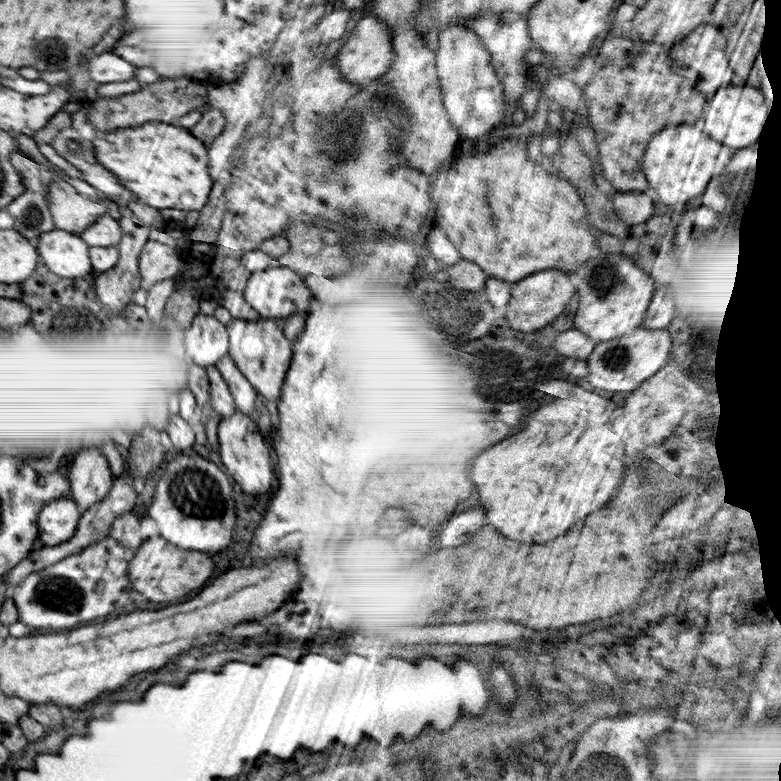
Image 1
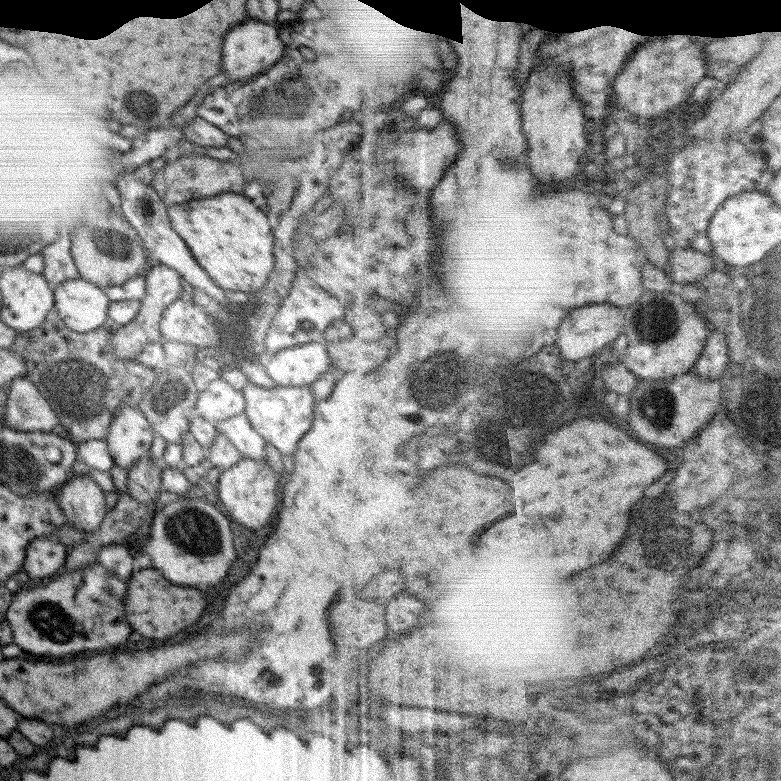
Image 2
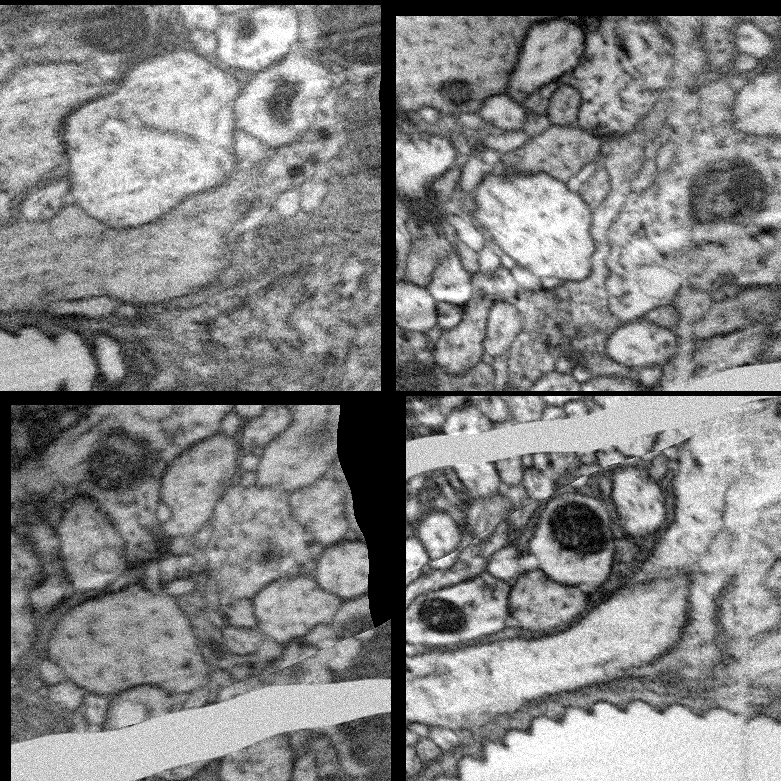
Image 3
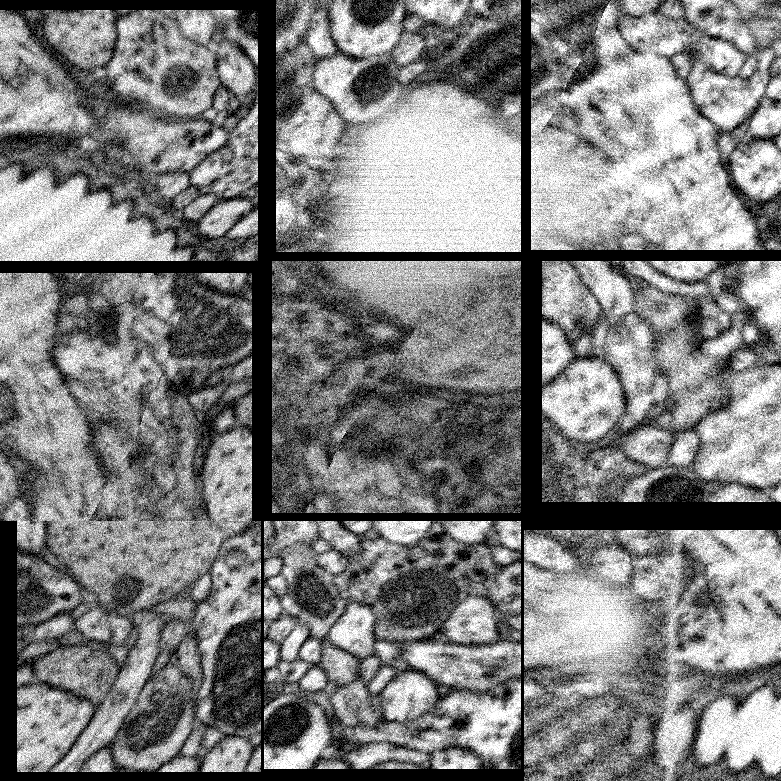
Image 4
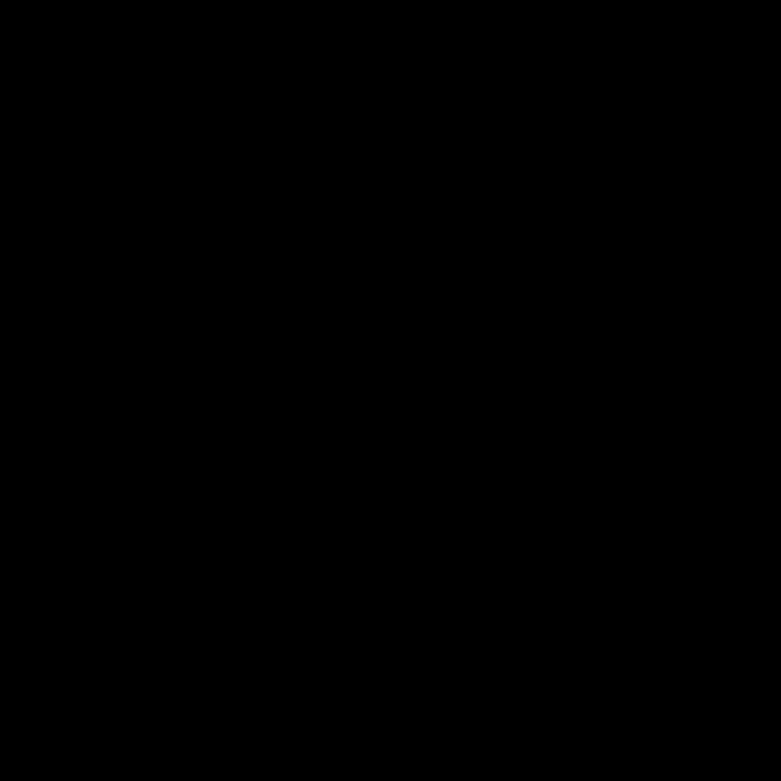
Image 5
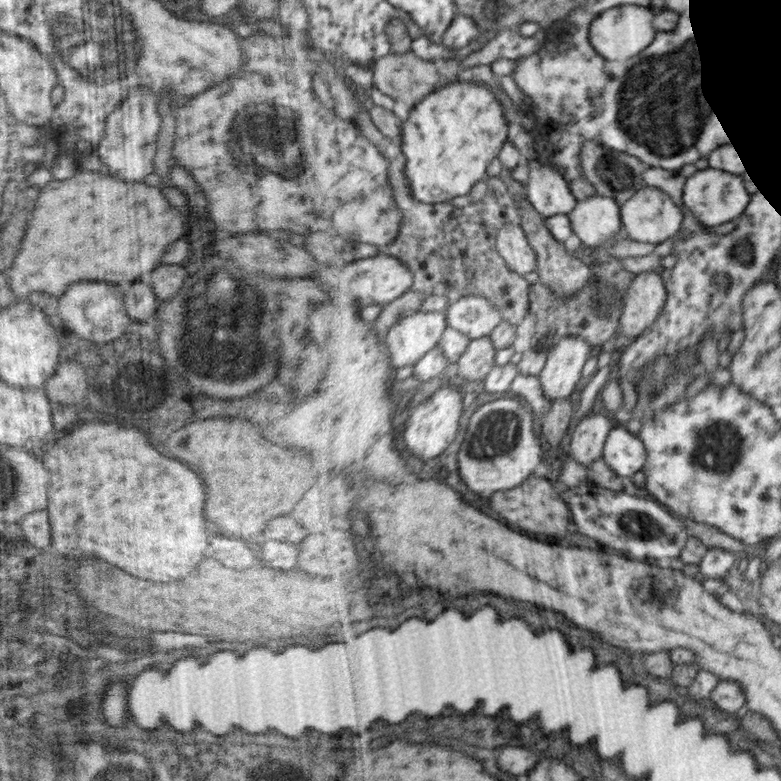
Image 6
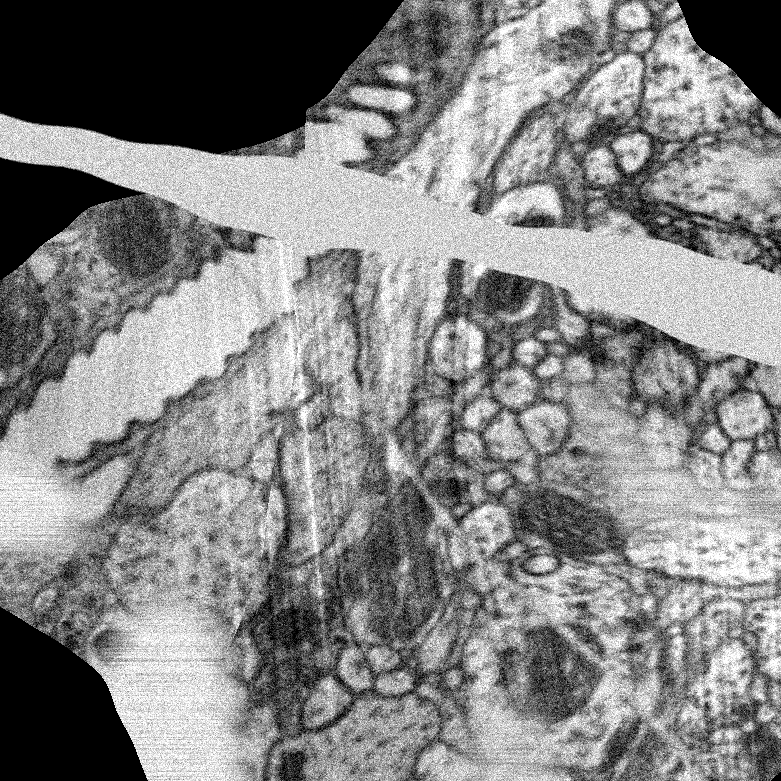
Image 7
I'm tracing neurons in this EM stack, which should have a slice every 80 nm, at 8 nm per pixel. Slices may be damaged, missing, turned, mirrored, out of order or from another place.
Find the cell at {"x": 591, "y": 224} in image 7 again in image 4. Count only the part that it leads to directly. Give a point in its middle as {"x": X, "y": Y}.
{"x": 352, "y": 635}

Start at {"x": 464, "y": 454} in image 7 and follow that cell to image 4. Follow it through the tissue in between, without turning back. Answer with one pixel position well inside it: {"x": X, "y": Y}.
{"x": 723, "y": 101}

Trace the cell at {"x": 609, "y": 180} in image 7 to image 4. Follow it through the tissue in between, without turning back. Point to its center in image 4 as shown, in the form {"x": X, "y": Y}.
{"x": 411, "y": 696}

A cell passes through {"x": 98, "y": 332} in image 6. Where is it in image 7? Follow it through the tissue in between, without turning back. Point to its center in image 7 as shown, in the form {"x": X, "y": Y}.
{"x": 328, "y": 700}

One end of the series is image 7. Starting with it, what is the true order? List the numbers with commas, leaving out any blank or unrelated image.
7, 6, 3, 1, 2, 4

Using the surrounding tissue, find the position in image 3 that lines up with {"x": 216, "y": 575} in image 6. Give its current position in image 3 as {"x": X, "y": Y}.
{"x": 61, "y": 231}

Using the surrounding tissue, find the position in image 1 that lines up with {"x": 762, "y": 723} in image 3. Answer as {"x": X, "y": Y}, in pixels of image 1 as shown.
{"x": 392, "y": 661}

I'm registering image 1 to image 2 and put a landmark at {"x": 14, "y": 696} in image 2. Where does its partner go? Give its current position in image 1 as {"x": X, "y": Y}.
{"x": 20, "y": 676}

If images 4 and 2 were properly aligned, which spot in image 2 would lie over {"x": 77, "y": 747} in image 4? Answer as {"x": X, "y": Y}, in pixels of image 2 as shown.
{"x": 187, "y": 255}

